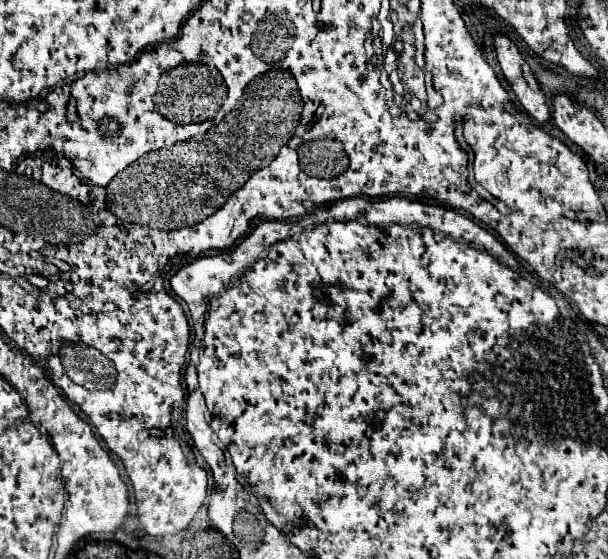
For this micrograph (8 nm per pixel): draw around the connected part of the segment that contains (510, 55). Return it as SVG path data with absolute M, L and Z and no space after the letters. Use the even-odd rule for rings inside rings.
M495 36L495 50L501 70L517 94L523 108L541 124L551 120L551 112L545 102L545 92L541 90L537 78L533 76L529 64L519 54L517 46L507 36Z

